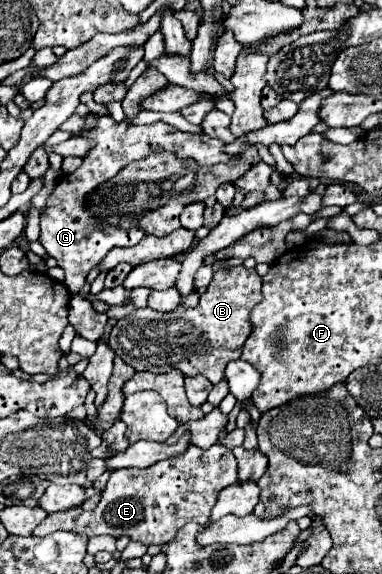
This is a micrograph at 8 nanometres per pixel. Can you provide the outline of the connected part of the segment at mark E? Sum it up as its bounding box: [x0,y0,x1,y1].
[33,443,237,547]

